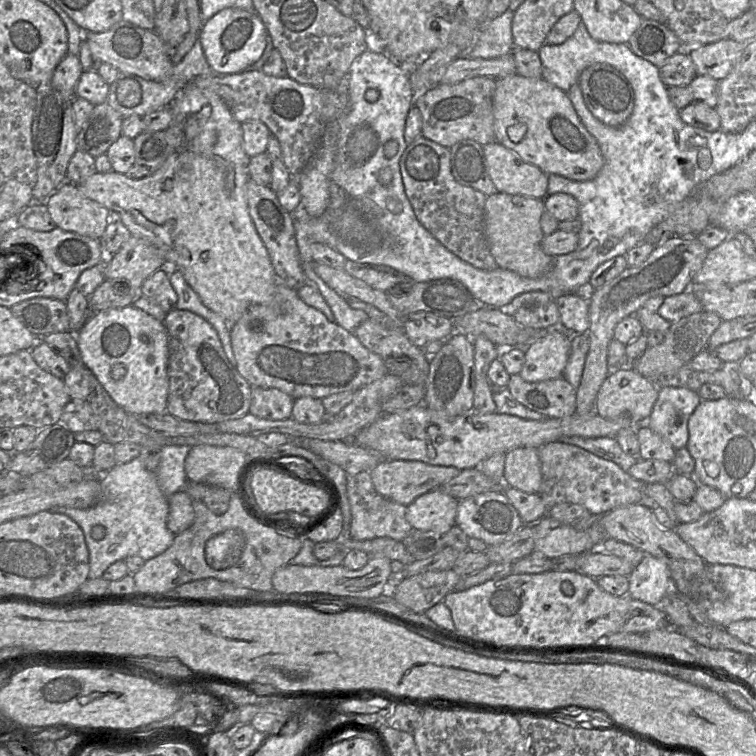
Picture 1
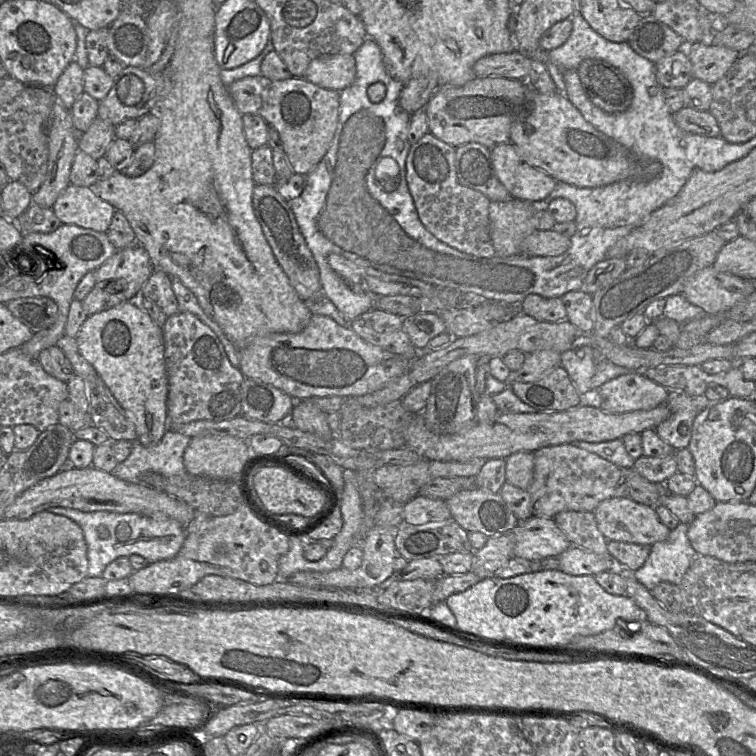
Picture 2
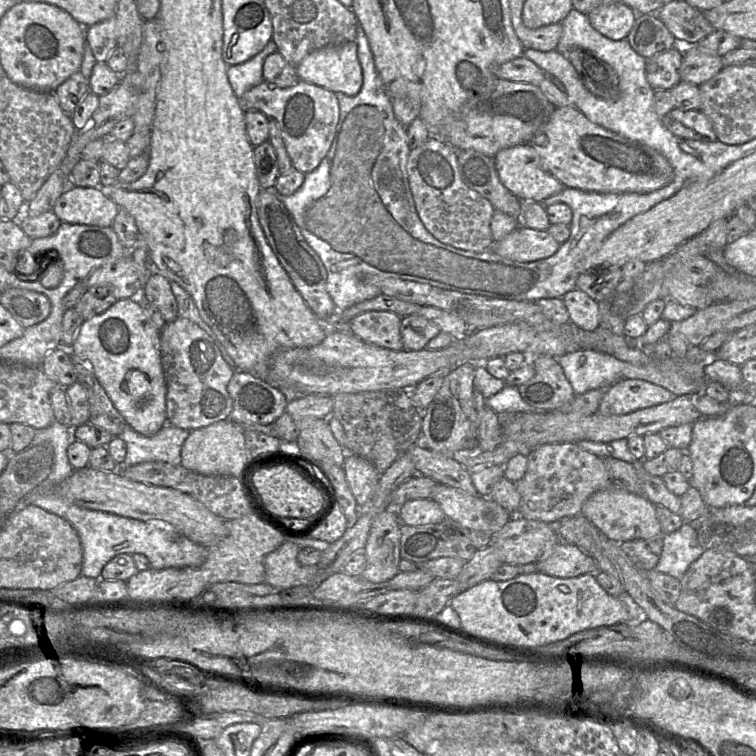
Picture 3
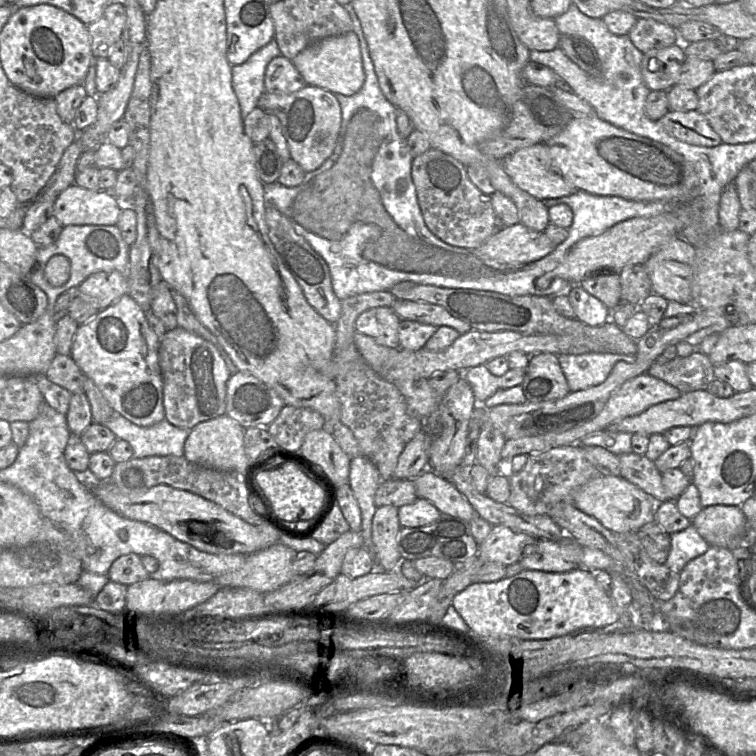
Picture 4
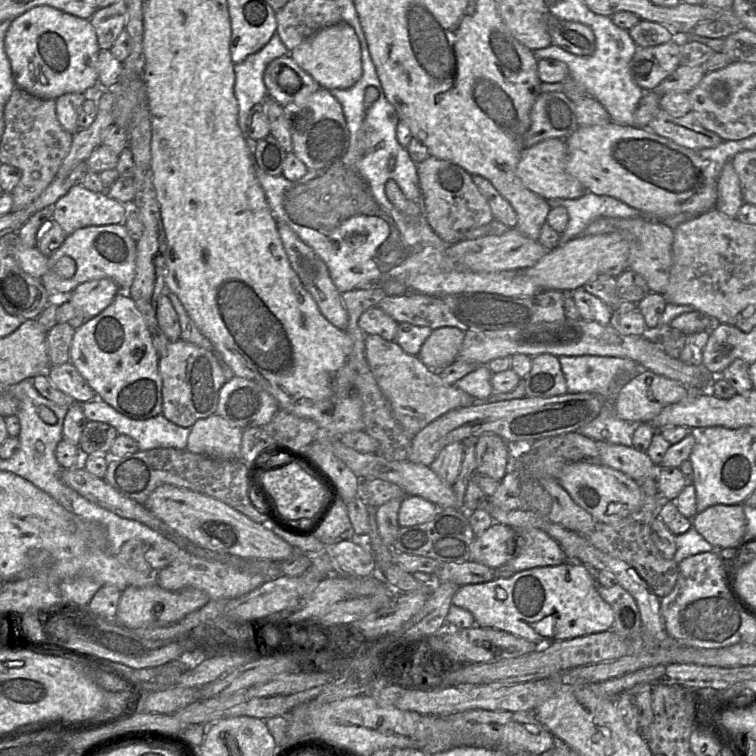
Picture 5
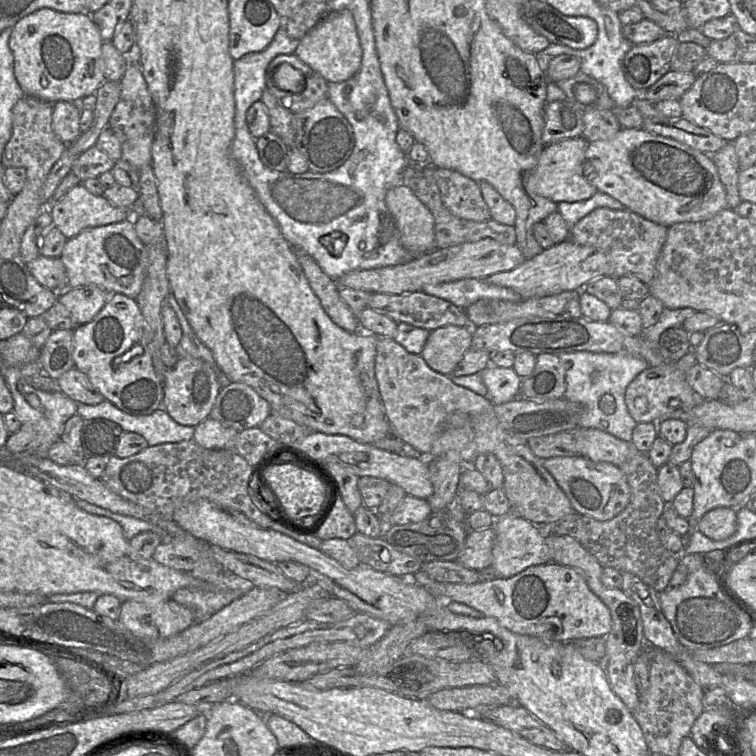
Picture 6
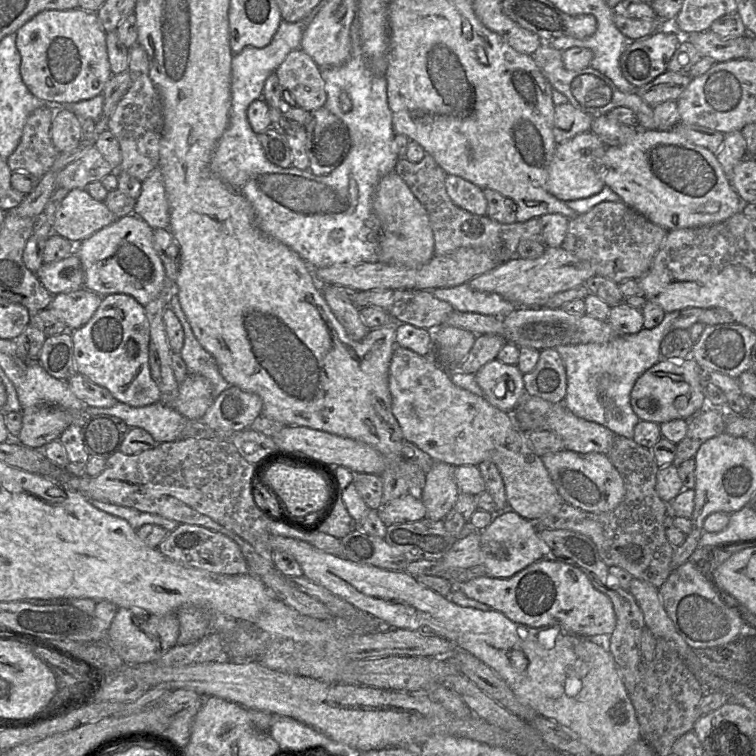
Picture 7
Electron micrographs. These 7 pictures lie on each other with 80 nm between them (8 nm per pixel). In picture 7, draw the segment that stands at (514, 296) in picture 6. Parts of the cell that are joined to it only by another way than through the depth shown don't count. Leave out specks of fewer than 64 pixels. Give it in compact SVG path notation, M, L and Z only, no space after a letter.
M469 283L448 288L435 288L432 294L451 304L455 311L461 312L504 317L518 308L500 294L474 290Z

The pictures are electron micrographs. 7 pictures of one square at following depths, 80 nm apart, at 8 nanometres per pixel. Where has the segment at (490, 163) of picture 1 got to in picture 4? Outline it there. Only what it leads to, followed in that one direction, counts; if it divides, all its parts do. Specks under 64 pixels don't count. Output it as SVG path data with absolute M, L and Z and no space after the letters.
M545 143L515 151L503 159L503 167L518 188L540 201L569 196L576 191L551 166Z

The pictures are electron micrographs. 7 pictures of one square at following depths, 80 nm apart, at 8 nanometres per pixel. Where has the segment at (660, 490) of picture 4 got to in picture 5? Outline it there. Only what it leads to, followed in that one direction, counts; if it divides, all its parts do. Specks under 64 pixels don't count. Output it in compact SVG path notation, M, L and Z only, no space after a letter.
M596 441L600 453L600 463L623 472L635 481L642 478L658 478L659 466L646 452L636 450L633 446L611 444Z

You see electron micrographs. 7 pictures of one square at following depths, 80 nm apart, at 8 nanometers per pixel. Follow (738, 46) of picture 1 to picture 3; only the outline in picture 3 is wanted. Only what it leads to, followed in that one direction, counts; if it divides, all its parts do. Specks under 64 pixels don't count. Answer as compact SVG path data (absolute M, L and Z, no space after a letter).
M689 45L683 49L681 82L700 86L723 68L722 57L719 55L704 52L696 45Z

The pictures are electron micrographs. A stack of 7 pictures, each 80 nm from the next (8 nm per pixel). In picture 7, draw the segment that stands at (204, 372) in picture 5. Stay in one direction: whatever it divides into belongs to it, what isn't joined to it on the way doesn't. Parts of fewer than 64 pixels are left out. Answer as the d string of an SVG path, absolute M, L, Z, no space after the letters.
M188 374L179 384L179 394L174 409L190 421L200 421L216 398L210 381L197 374Z

